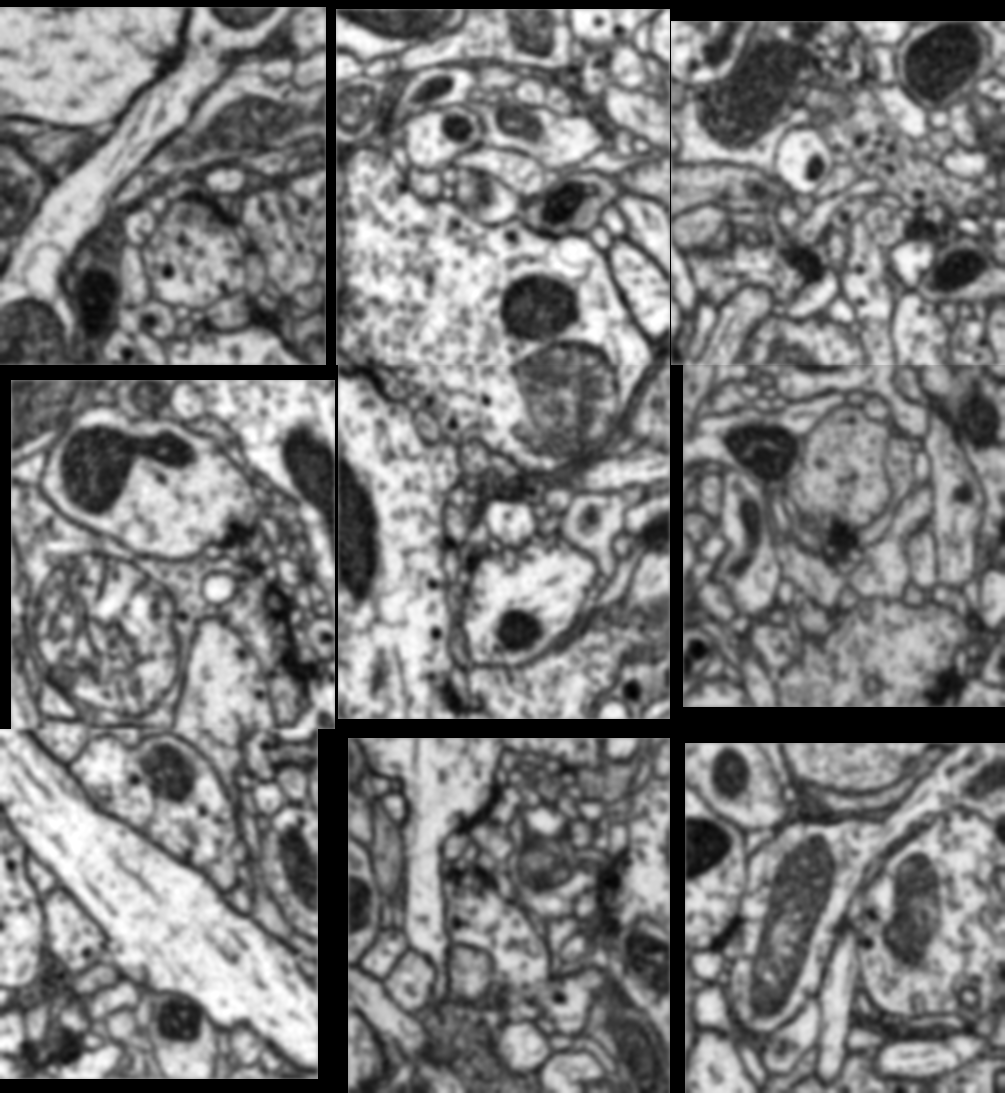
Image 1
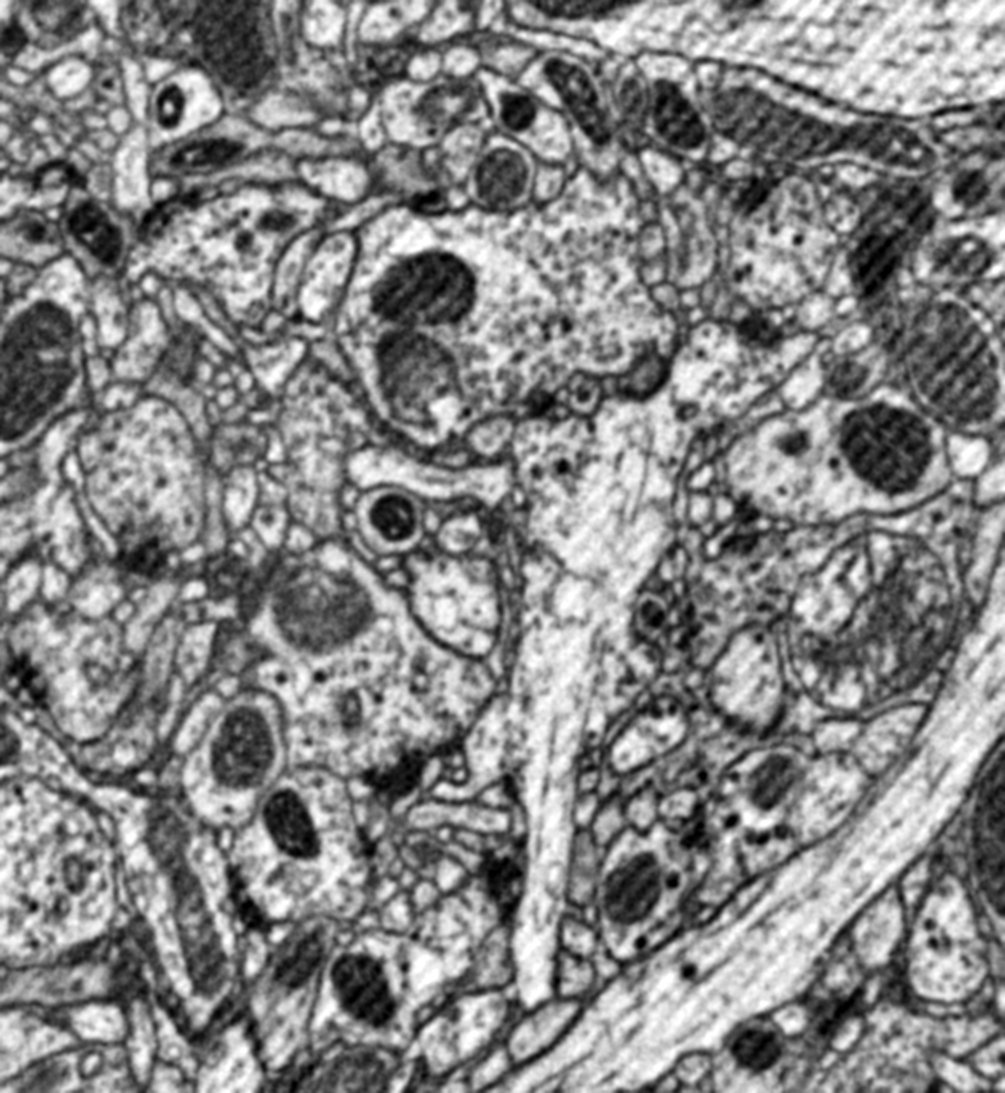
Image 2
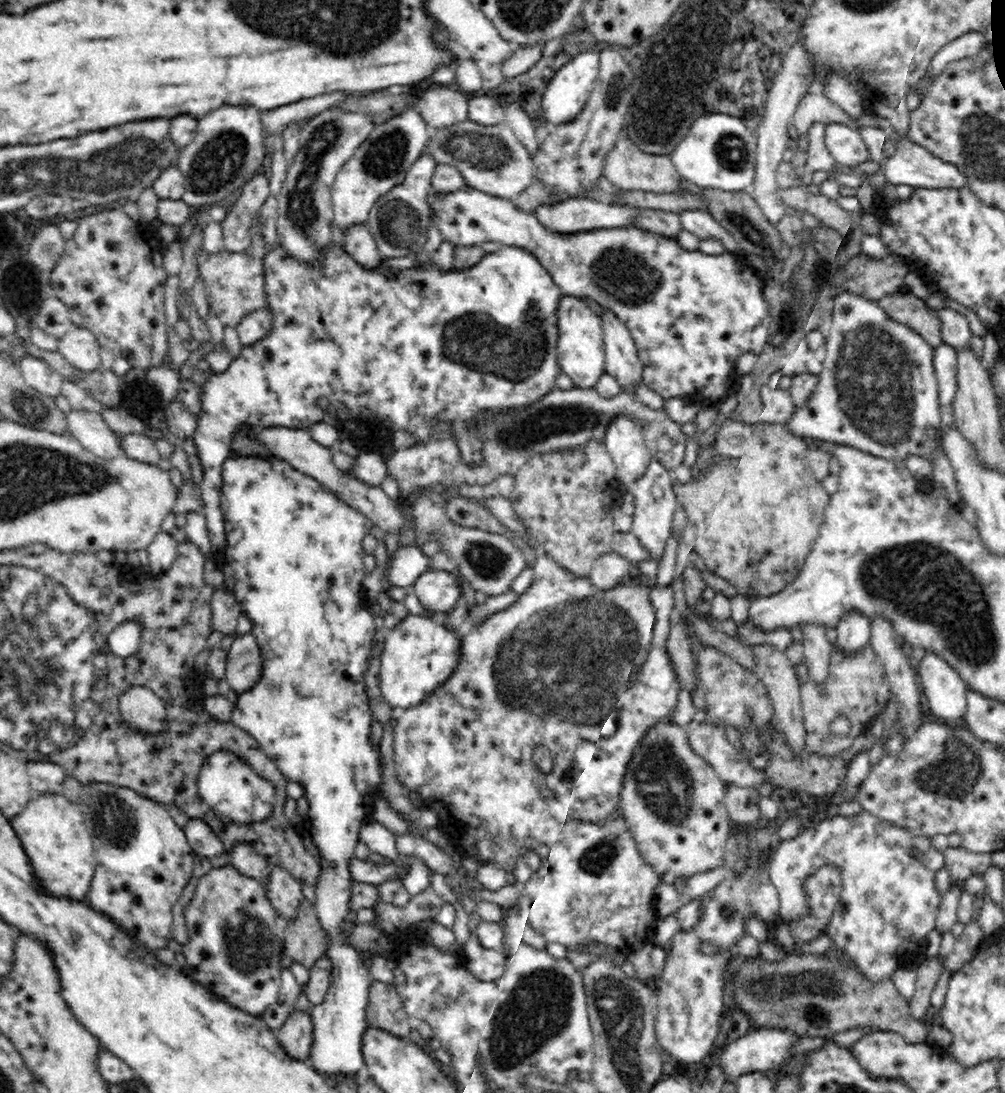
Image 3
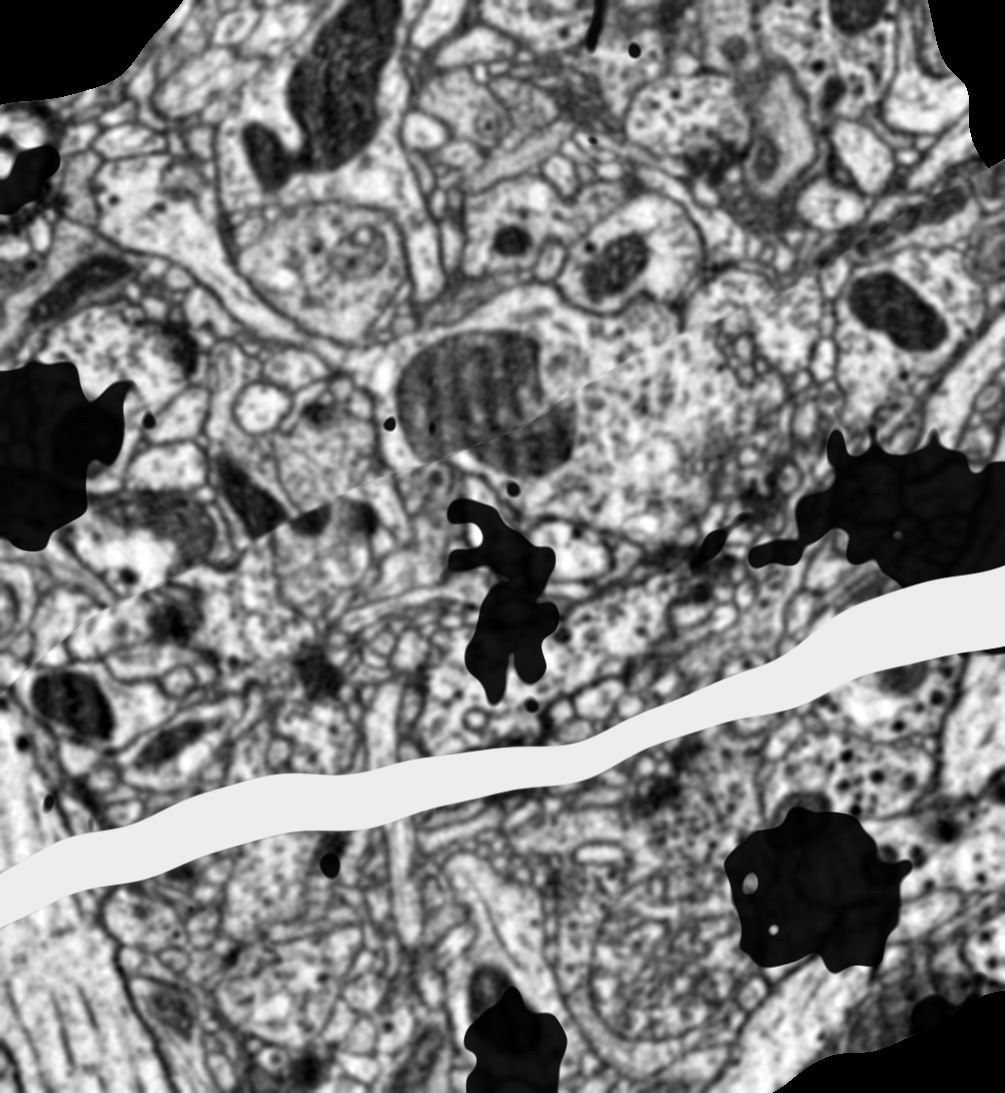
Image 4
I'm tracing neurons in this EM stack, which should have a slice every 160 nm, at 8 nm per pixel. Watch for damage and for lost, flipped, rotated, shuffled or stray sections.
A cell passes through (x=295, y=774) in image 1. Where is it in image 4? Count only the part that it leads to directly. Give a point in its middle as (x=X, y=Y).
(x=799, y=613)

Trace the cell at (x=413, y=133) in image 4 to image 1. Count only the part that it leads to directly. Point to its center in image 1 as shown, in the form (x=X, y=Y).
(x=922, y=549)

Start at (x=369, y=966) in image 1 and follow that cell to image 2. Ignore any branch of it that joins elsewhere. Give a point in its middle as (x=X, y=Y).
(x=578, y=939)

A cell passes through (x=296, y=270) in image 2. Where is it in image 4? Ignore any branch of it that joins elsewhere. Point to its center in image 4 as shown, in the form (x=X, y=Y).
(x=183, y=418)

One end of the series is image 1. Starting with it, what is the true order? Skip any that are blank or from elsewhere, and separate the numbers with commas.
1, 2, 3, 4

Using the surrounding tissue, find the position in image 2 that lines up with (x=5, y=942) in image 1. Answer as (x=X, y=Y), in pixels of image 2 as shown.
(x=933, y=955)

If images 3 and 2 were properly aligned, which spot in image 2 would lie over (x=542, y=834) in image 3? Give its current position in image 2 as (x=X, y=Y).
(x=342, y=785)

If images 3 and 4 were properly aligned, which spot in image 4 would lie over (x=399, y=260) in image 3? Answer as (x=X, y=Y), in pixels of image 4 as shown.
(x=166, y=654)

